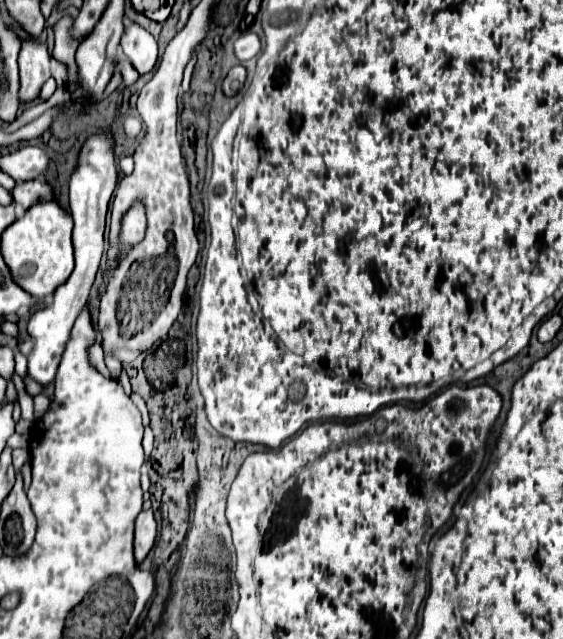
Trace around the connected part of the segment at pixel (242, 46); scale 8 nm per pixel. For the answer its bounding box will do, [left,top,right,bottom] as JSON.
[234,33,262,63]

